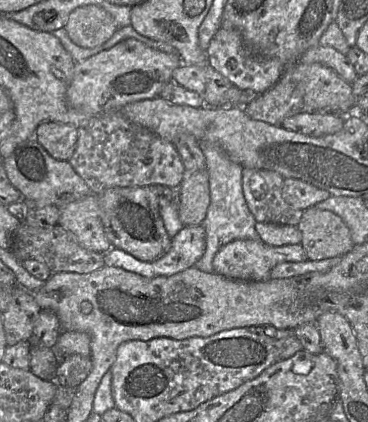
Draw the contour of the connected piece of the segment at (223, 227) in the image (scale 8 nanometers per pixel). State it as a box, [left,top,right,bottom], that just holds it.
[194,141,260,273]

